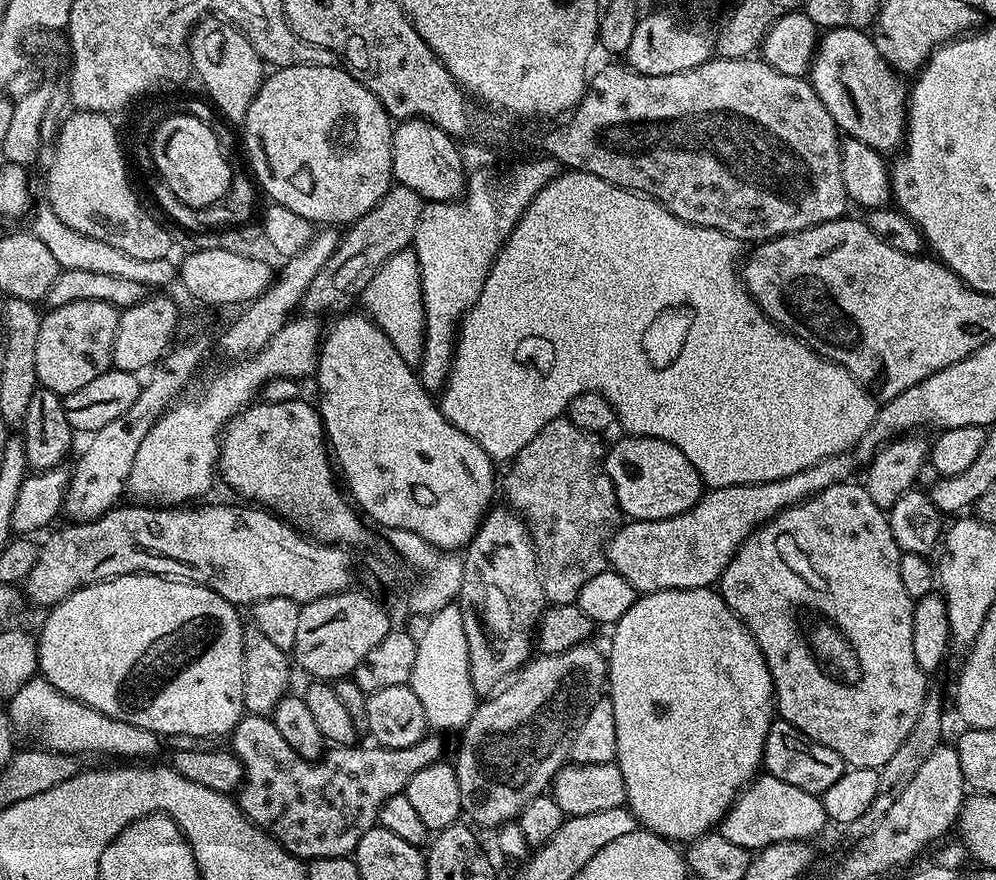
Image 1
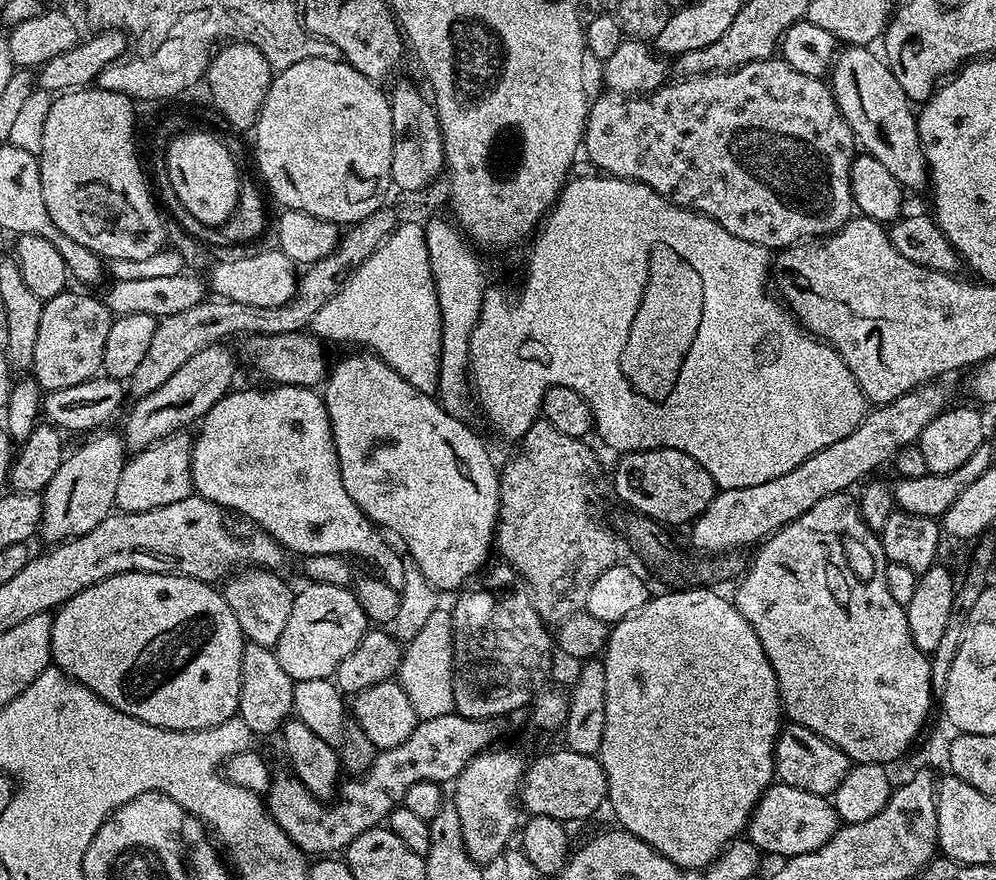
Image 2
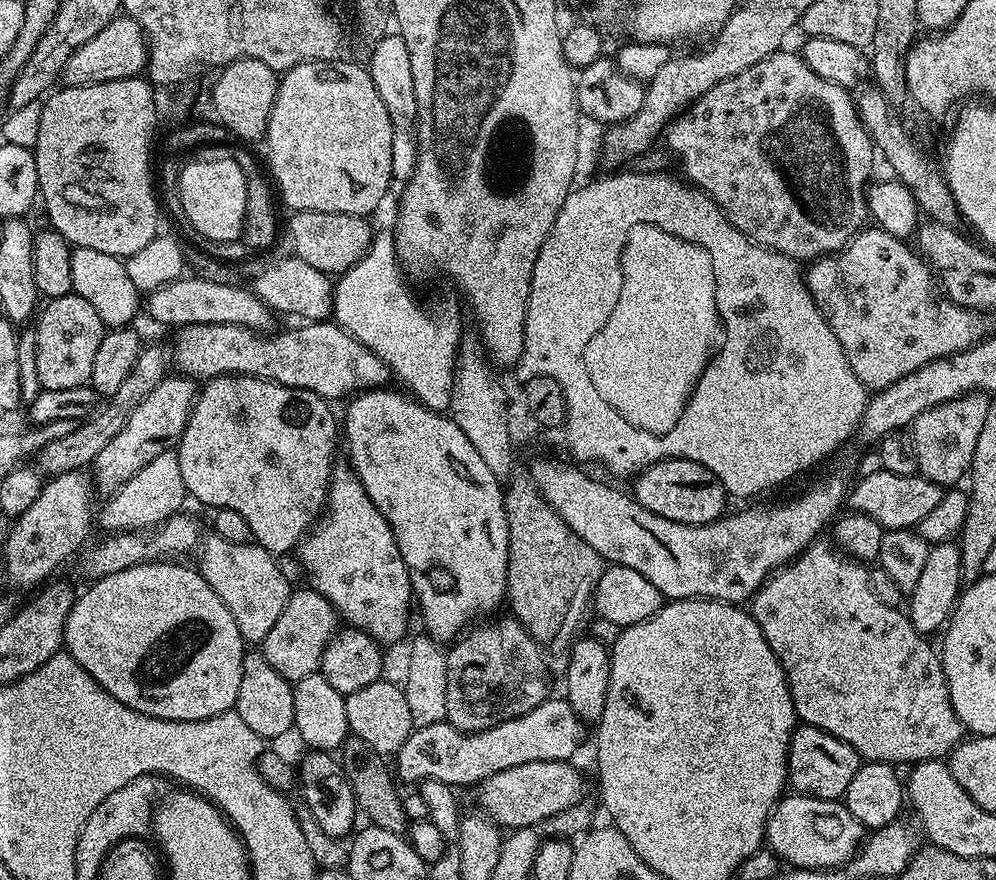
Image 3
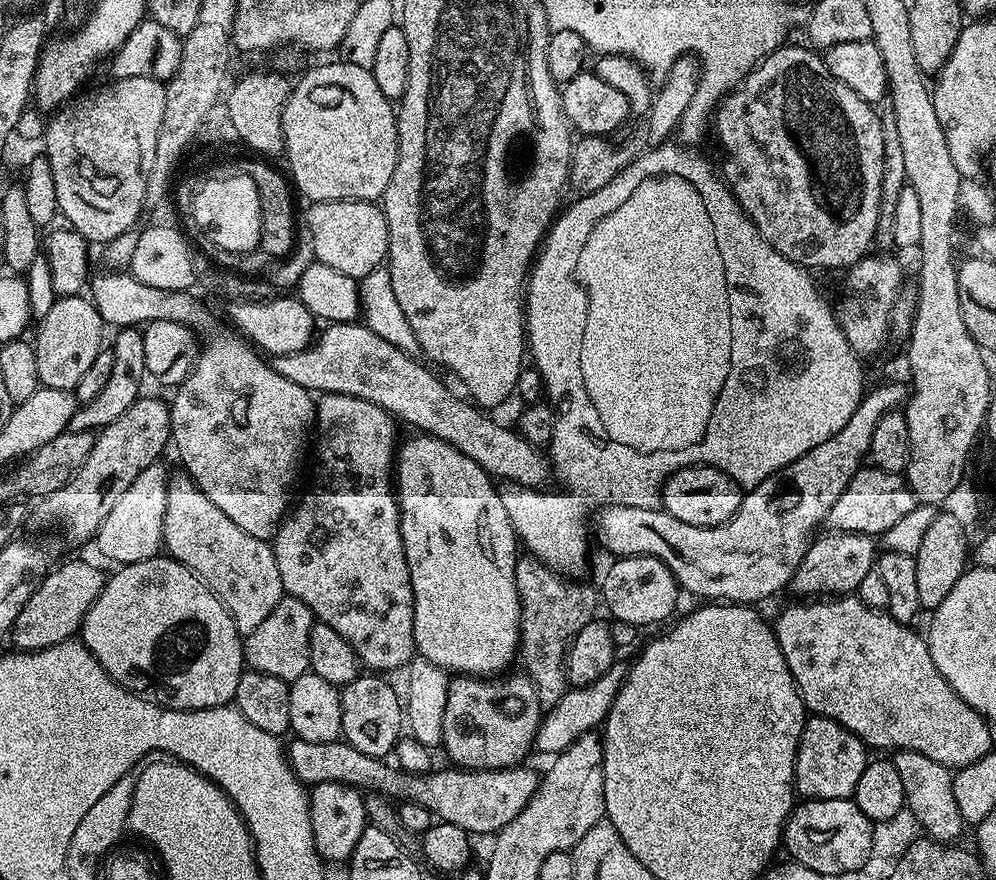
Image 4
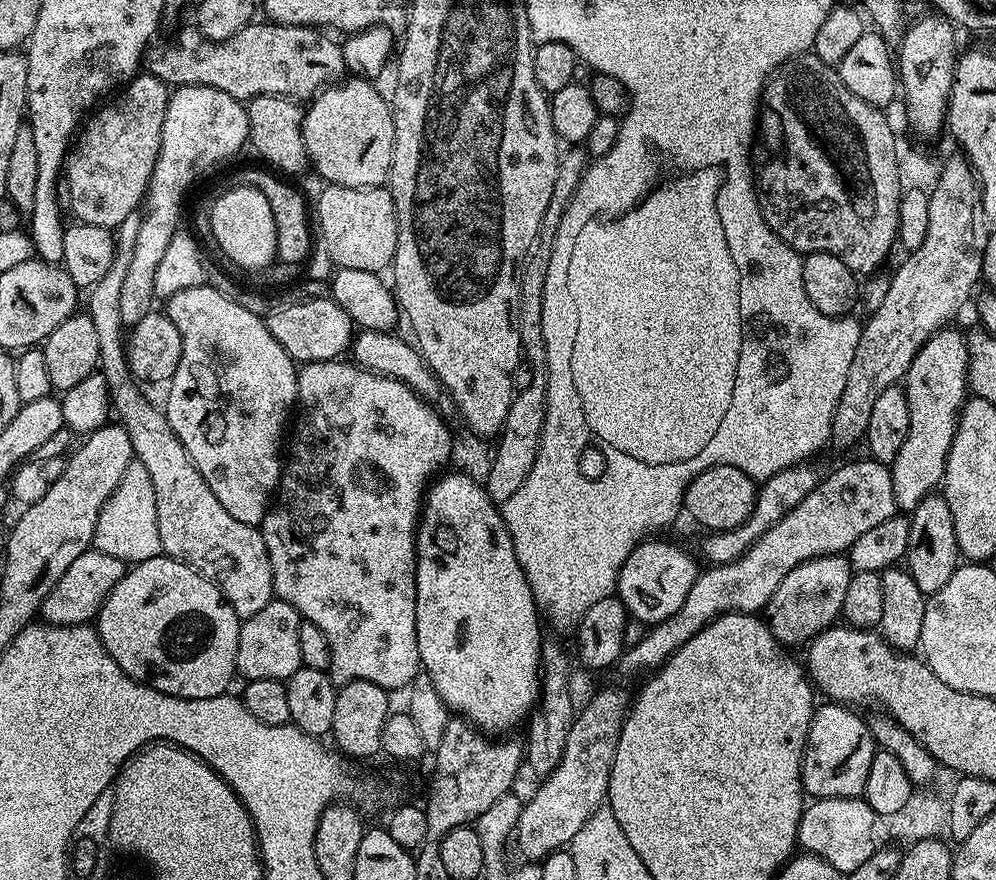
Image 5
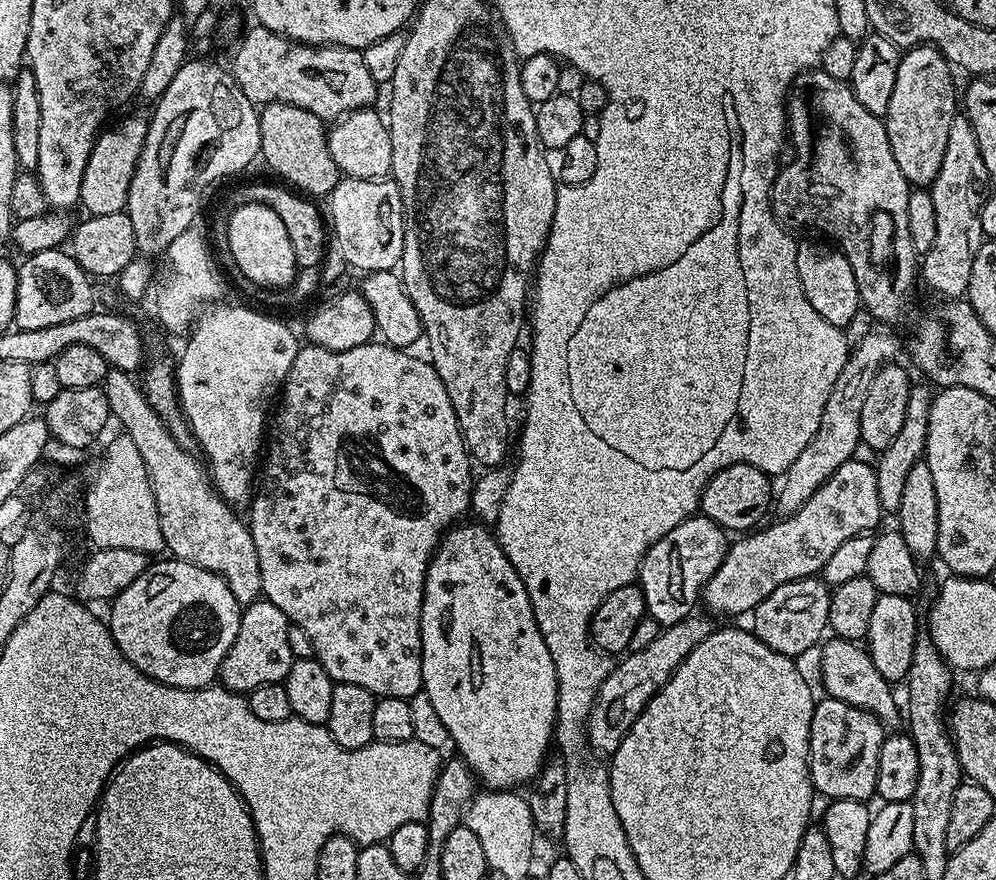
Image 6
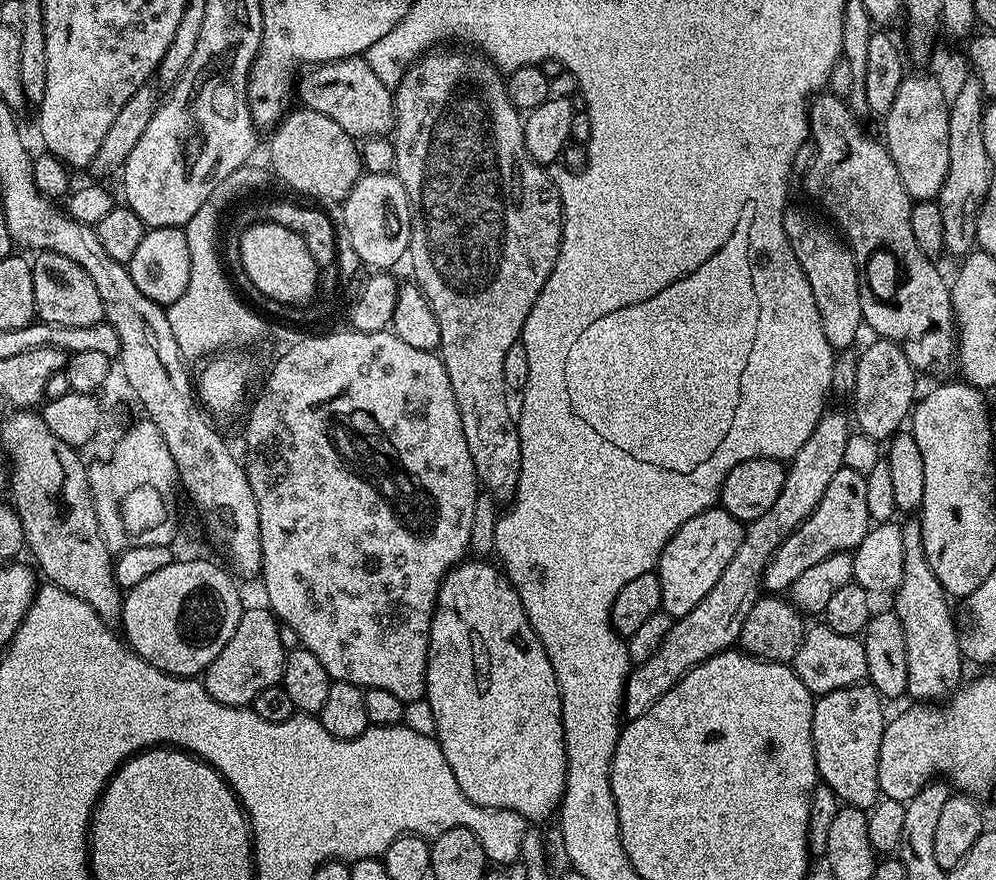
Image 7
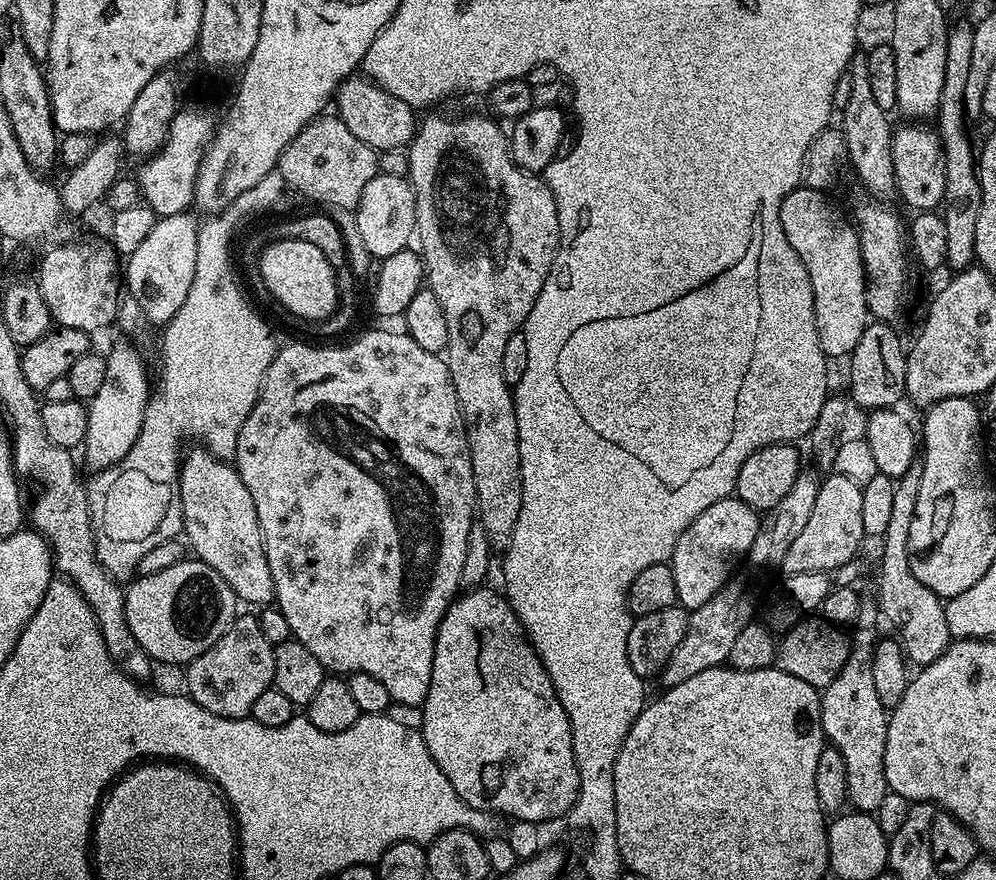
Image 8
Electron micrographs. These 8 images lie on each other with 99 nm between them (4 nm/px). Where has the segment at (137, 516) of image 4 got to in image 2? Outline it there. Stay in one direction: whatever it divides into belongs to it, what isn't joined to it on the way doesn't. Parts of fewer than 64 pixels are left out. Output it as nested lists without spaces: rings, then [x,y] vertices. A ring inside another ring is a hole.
[[[180,434],[167,436],[125,459],[116,495],[116,508],[121,513],[158,510],[170,506],[170,502],[182,502],[182,498],[193,495],[192,449],[186,446],[186,440],[184,444],[182,437]]]

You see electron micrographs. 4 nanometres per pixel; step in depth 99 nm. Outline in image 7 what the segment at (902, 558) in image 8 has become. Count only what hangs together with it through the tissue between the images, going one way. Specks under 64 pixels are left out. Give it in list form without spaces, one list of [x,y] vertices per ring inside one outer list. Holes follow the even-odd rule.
[[[916,518],[905,519],[902,524],[903,571],[901,584],[894,591],[896,617],[902,622],[902,634],[906,634],[906,670],[908,671],[909,697],[916,702],[940,702],[952,695],[961,687],[960,671],[966,667],[966,661],[960,650],[961,633],[956,633],[956,620],[952,617],[950,597],[945,592],[942,582],[938,582],[934,570],[930,570],[930,562],[926,558],[926,550],[922,546],[922,530]]]

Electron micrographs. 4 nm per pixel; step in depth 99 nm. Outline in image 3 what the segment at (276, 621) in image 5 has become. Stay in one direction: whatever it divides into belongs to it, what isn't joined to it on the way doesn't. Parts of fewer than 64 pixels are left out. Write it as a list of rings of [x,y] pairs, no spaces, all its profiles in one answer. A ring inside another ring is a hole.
[[[303,587],[297,592],[296,589],[289,591],[282,615],[262,642],[266,662],[270,662],[270,666],[282,674],[282,678],[293,682],[319,672],[322,650],[326,650],[330,638],[338,630],[338,617],[332,603],[322,598],[322,594],[318,594],[312,587]]]

